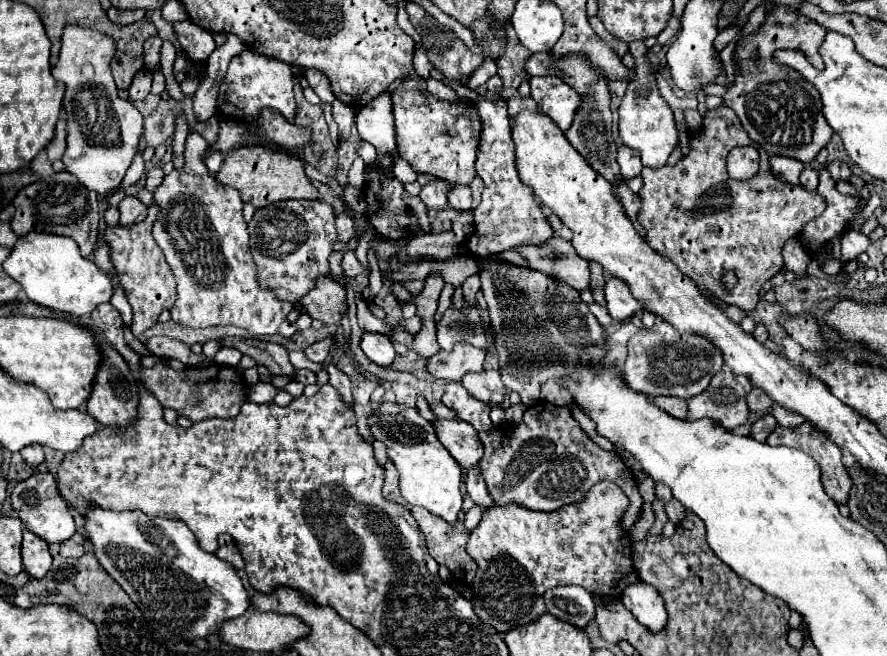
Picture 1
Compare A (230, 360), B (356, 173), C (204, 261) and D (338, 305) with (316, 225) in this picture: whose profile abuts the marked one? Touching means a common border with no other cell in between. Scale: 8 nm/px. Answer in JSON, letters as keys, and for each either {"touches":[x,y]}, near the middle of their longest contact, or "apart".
{"A":"apart","B":"apart","C":{"touches":[257,271]},"D":{"touches":[313,285]}}

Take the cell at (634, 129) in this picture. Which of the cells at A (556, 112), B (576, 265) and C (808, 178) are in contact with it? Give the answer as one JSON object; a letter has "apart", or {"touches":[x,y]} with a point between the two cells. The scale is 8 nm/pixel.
{"A":"apart","B":"apart","C":"apart"}

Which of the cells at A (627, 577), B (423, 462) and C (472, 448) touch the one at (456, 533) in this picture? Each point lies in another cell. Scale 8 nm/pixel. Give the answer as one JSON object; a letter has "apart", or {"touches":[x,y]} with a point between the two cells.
{"A":{"touches":[471,558]},"B":{"touches":[435,514]},"C":"apart"}

